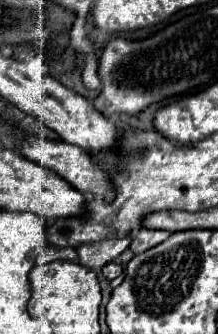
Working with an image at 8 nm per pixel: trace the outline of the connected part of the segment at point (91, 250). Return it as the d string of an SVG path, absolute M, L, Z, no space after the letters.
M123 236L123 238L103 238L97 242L87 242L77 248L79 264L83 264L91 270L99 270L107 262L117 258L125 248L129 248L131 240L133 240L131 236Z

